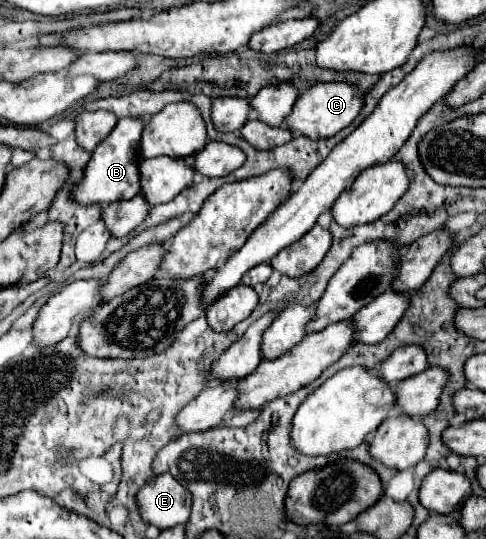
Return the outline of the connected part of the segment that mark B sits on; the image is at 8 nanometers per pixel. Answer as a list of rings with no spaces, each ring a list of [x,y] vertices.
[[[124,117],[116,123],[112,133],[94,149],[92,159],[86,165],[84,179],[74,189],[72,197],[80,203],[116,203],[124,199],[132,199],[138,193],[140,185],[140,169],[138,169],[138,141],[144,131],[146,119]]]

